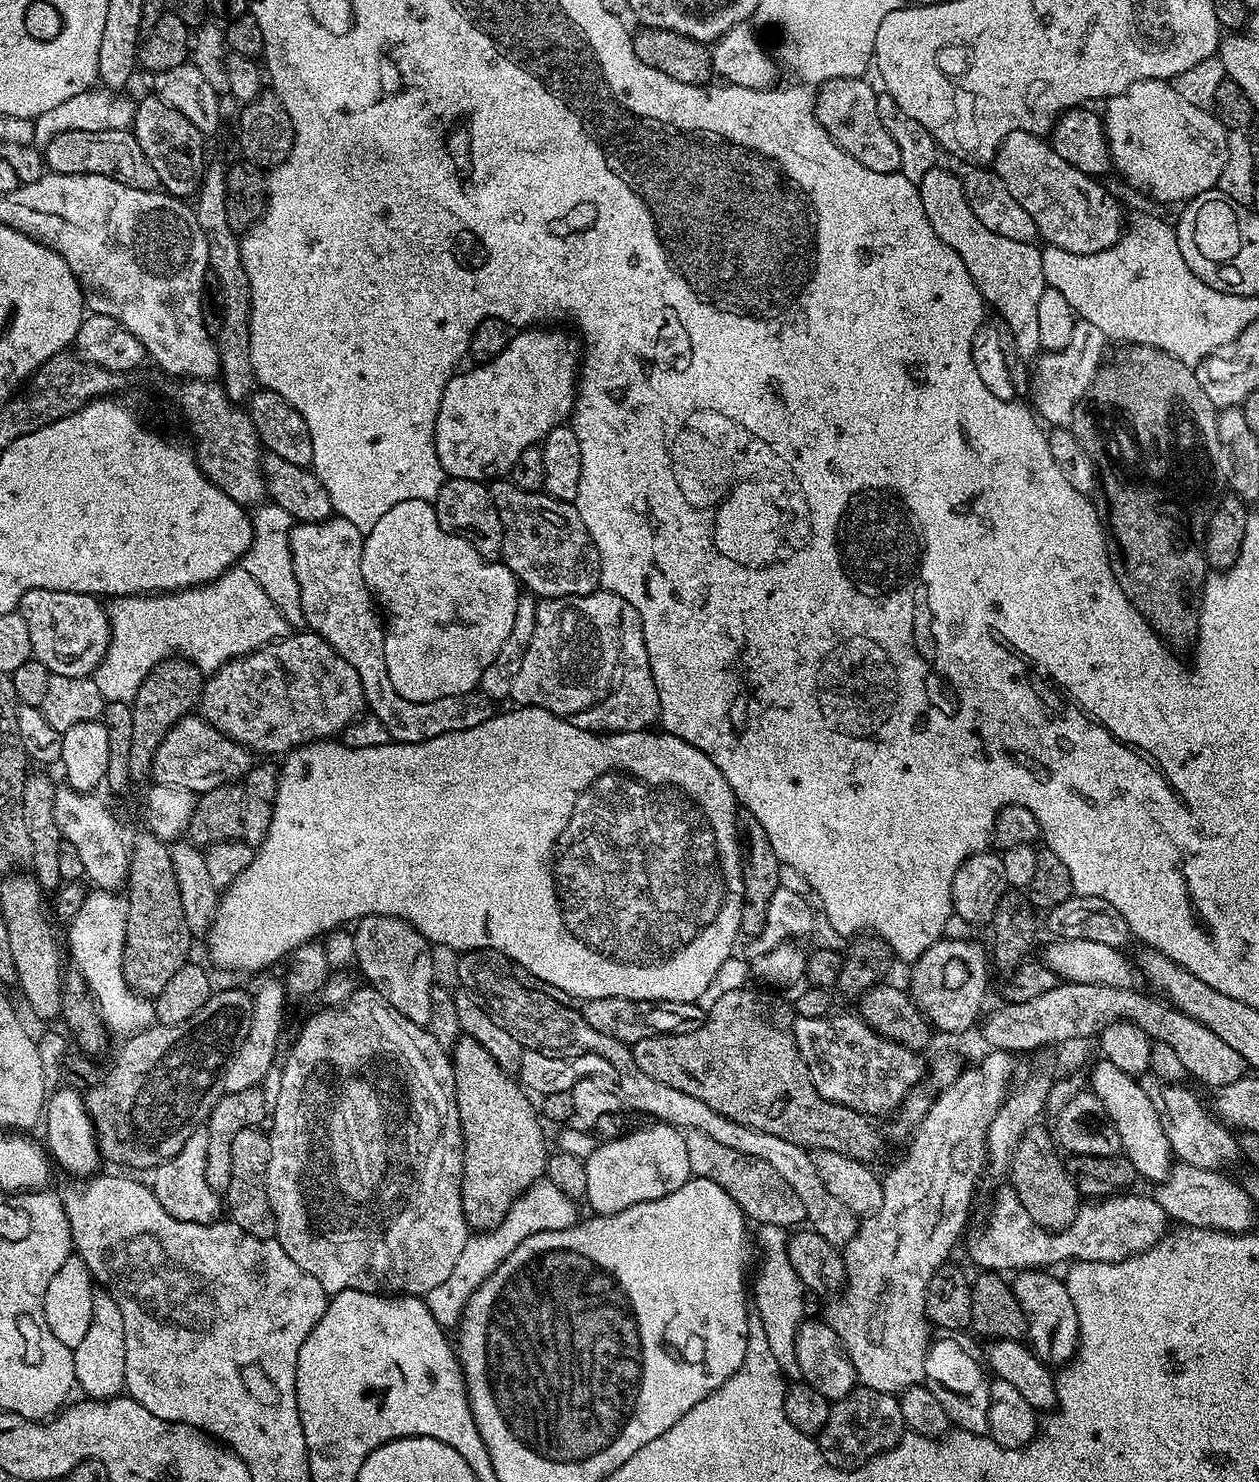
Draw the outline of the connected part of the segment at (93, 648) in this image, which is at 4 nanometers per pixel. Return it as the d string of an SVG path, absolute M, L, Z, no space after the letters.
M31 588L26 590L26 594L22 594L18 611L26 622L26 630L30 630L33 657L42 662L42 666L46 666L52 675L70 678L91 677L103 662L111 640L111 626L108 622L108 609L97 597L87 596L81 592Z

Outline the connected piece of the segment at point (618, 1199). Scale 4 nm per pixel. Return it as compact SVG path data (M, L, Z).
M661 1122L649 1123L649 1128L640 1128L629 1136L620 1136L617 1140L597 1143L594 1154L584 1161L586 1168L586 1203L592 1207L593 1213L602 1216L613 1216L638 1202L650 1202L662 1198L666 1194L674 1194L678 1186L693 1179L690 1170L690 1158L686 1155L685 1133L679 1128L673 1128Z

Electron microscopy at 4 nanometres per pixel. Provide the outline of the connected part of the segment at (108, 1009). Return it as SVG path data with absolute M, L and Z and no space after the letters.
M92 890L85 895L84 901L82 902L82 910L78 910L78 914L74 914L74 918L67 921L66 928L68 928L68 948L66 944L66 952L72 955L72 964L80 971L80 976L84 979L83 987L90 993L93 1001L98 1005L98 1011L100 1019L104 1022L104 1027L109 1033L115 1034L115 1032L124 1032L123 1034L131 1034L134 1032L141 1032L144 1028L153 1027L154 1021L156 1020L156 1009L151 999L143 996L136 995L131 988L128 987L126 978L124 977L124 971L122 970L122 958L124 957L124 943L126 942L126 914L128 913L128 905L123 895L117 894L112 890Z

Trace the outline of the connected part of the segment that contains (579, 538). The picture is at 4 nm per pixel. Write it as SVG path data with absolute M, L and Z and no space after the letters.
M508 478L491 481L488 484L488 493L498 510L498 518L502 518L502 563L531 595L553 600L559 596L588 596L601 587L600 552L594 546L575 503L555 500L543 490L524 492Z

